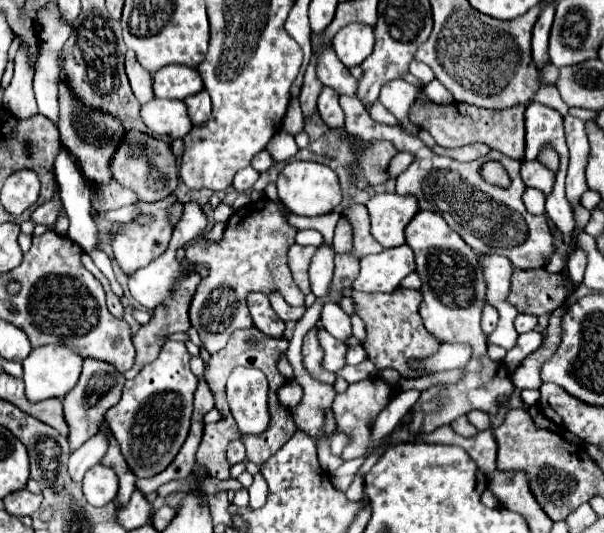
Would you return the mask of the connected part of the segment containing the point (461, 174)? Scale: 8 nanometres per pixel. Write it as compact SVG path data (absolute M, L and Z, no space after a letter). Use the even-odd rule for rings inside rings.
M341 97L341 109L345 113L345 131L347 133L357 135L365 141L387 139L393 145L397 145L399 151L407 151L415 157L413 163L397 177L397 193L417 197L419 209L437 211L447 221L447 225L453 231L457 231L461 235L461 239L477 255L483 255L483 253L505 255L511 259L511 263L517 269L541 269L549 263L551 255L555 253L553 235L547 225L547 217L531 215L521 201L521 195L525 191L525 185L519 175L521 161L505 157L499 151L489 151L485 157L461 163L451 157L435 155L431 149L427 149L419 141L419 137L403 131L401 127L389 127L389 125L373 121L357 97ZM489 159L499 161L507 169L507 173L511 177L511 187L499 189L495 185L485 183L479 177L479 167Z

